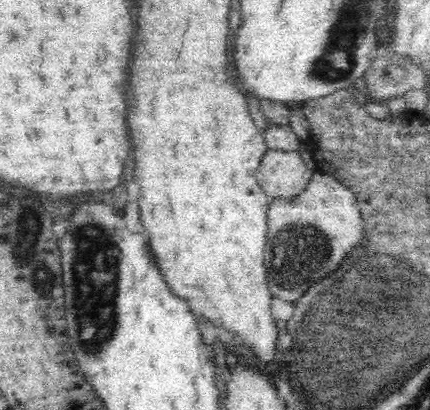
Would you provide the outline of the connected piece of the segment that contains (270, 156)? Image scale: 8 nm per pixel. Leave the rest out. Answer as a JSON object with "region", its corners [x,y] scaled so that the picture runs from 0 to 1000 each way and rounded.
{"region":[[[623,366],[593,432],[628,490],[684,493],[721,454],[728,422],[688,371]]]}

